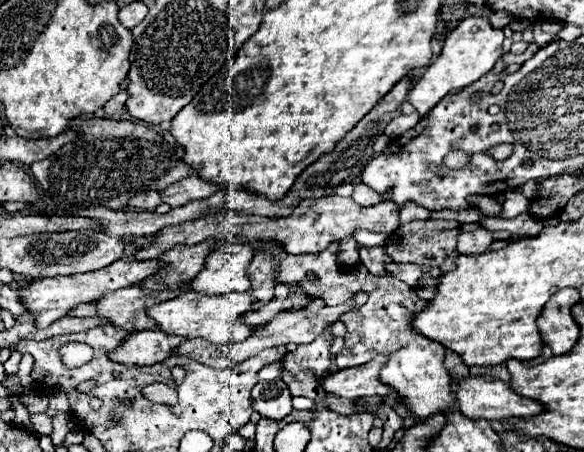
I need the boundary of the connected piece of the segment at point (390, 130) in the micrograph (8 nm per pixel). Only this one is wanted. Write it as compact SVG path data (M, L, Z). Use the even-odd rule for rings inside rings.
M411 113L411 115L399 115L399 117L395 117L395 119L385 127L385 135L387 135L389 139L395 139L395 137L403 135L405 131L409 131L419 119L421 119L421 117L419 117L417 113Z

